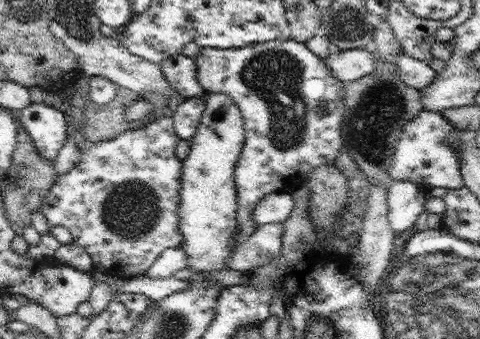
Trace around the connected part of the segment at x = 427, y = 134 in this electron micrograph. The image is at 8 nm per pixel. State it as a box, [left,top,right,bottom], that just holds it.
[387,109,464,189]

